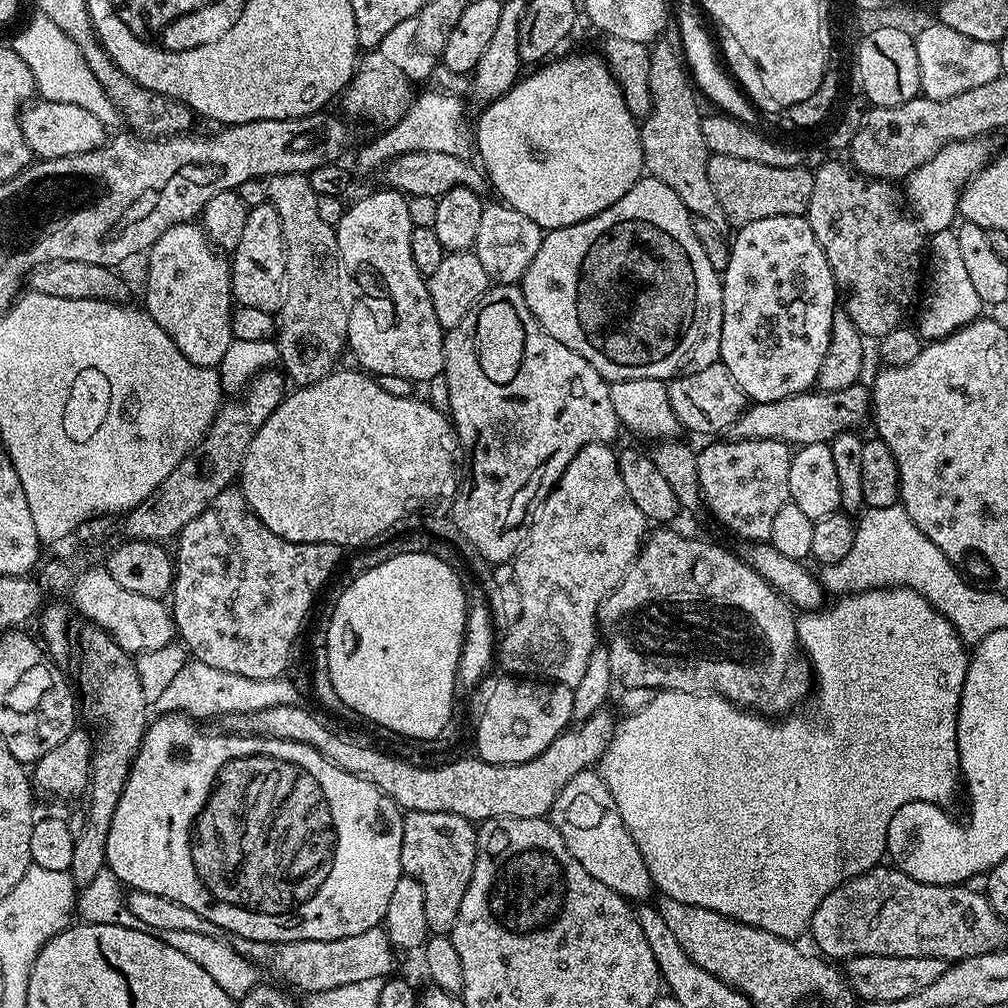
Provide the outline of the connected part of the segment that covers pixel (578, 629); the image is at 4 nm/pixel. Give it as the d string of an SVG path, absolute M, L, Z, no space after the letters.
M587 444L574 454L560 481L539 501L526 539L511 561L518 578L518 591L522 594L522 614L518 614L518 622L503 633L504 641L499 641L498 664L500 660L501 666L508 671L505 673L513 677L539 678L571 689L582 682L586 662L590 662L590 654L598 646L596 612L618 582L622 582L640 553L650 524L642 510L634 506L634 498L626 494L626 482L622 482L616 461L617 453L612 450L607 444Z

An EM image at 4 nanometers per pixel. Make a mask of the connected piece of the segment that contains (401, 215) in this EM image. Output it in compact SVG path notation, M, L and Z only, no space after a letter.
M383 190L384 192L372 192L369 196L364 196L361 200L356 200L353 204L349 203L344 209L342 218L334 227L336 229L336 241L338 242L338 272L342 287L350 297L348 304L348 343L350 352L356 355L356 360L363 371L376 378L384 376L397 376L400 380L432 380L441 375L444 370L444 337L446 330L438 322L438 314L434 314L434 302L430 302L428 293L428 281L420 273L418 266L414 266L414 254L410 254L410 234L414 227L412 212L408 209L409 201L405 193L395 190Z

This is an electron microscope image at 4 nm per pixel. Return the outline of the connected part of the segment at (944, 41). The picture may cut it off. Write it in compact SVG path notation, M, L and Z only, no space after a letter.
M933 22L914 37L920 67L920 91L931 100L954 98L954 94L966 94L974 86L994 82L1002 75L1002 54L999 43L978 42L978 38L966 38L958 30L950 30L944 24Z

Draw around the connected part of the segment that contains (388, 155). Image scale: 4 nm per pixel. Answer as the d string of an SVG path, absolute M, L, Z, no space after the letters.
M431 90L415 97L412 105L402 114L394 126L383 129L356 156L356 164L364 172L383 169L388 161L411 152L429 152L430 154L454 154L467 157L474 144L471 131L464 129L464 106L459 95L450 92Z

